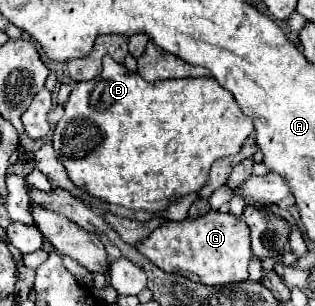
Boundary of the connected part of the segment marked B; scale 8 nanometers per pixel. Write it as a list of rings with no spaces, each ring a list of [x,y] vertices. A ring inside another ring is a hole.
[[[104,56],[100,76],[78,82],[72,90],[64,106],[64,116],[54,128],[54,148],[68,178],[90,196],[130,210],[154,214],[166,210],[186,194],[200,192],[208,182],[210,166],[218,158],[238,154],[252,132],[252,120],[240,112],[232,94],[212,76],[146,82],[138,72],[130,72],[110,56]]]

